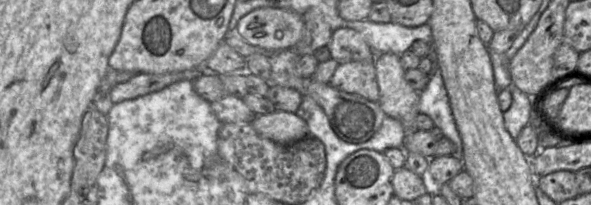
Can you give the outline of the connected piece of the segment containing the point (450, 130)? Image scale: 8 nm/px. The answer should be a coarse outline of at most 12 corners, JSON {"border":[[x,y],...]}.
{"border":[[439,68],[420,92],[419,113],[453,142],[462,161],[462,140]]}

